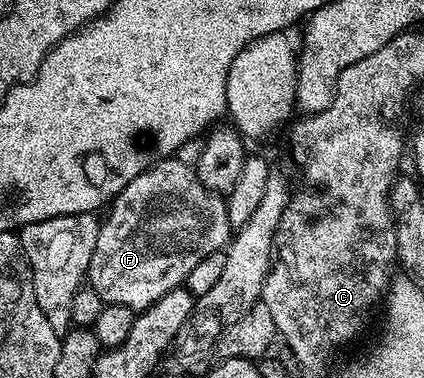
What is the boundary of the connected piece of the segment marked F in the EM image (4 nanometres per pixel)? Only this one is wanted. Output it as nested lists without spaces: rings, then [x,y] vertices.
[[[180,157],[158,159],[138,173],[130,185],[120,190],[107,211],[108,216],[103,216],[100,225],[86,279],[105,305],[128,306],[135,313],[154,305],[166,297],[166,293],[177,290],[190,269],[194,269],[202,257],[210,257],[210,253],[221,250],[234,231],[228,220],[225,196],[217,191],[208,191],[195,170],[189,164],[187,167]]]

